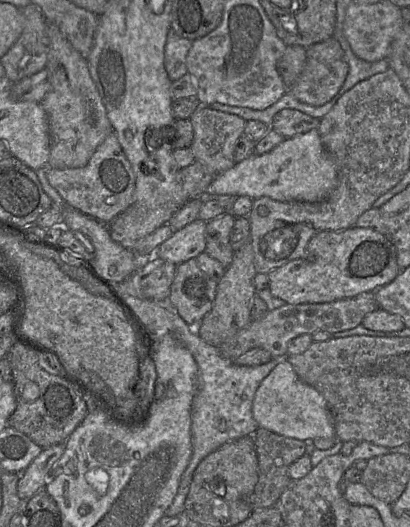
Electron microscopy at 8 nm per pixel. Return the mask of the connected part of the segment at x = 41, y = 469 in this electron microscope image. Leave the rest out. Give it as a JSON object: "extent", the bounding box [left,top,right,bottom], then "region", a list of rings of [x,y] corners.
{"extent":[17,444,65,500],"region":[[[57,444],[45,448],[20,474],[17,492],[22,500],[28,500],[43,489],[47,480],[53,475],[57,464],[65,450],[65,444]]]}

